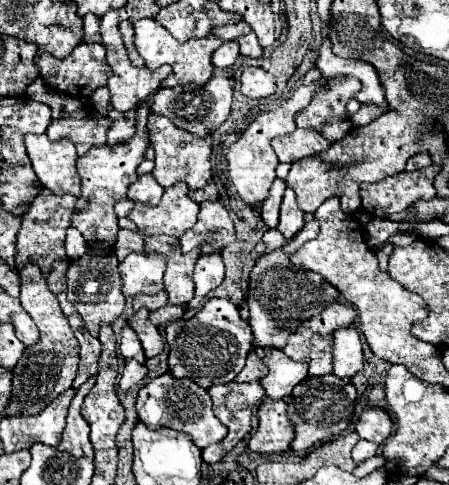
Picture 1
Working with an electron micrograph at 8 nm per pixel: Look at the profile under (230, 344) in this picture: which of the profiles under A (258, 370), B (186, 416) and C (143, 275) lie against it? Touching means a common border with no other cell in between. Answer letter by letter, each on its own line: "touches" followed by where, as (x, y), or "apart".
A: touches (243, 365)
B: touches (188, 378)
C: apart

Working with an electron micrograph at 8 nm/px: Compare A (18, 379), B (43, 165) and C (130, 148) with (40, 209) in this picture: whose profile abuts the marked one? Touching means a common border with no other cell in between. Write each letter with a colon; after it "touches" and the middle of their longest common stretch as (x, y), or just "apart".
A: touches (36, 265)
B: touches (59, 194)
C: touches (73, 212)

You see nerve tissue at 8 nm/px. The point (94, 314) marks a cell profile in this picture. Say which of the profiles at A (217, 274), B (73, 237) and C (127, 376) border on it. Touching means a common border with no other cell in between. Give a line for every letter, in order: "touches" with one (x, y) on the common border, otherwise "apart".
A: apart
B: touches (80, 256)
C: apart

